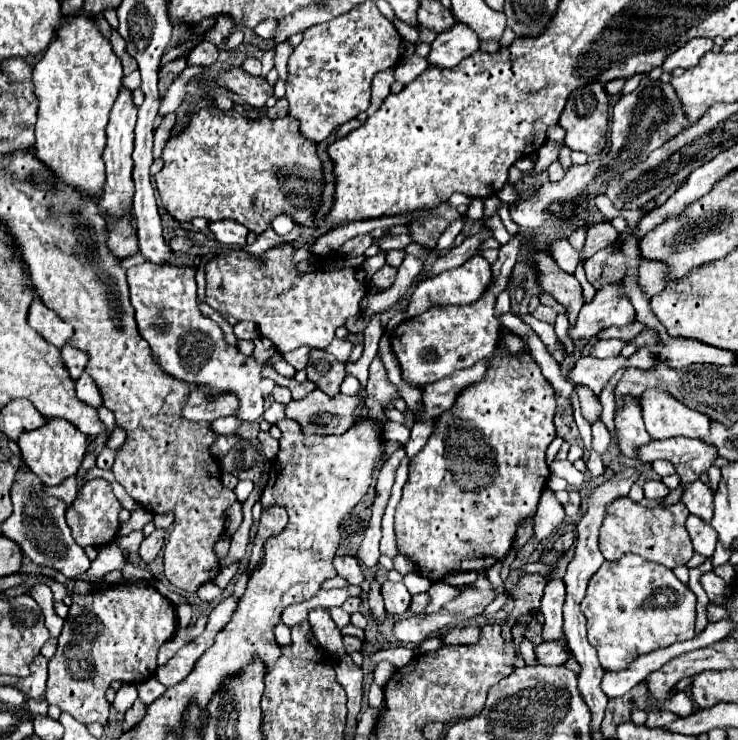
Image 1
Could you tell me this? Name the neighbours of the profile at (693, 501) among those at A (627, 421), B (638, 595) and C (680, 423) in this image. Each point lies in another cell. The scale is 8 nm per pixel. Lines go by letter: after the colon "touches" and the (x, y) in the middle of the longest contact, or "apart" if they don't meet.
A: apart
B: apart
C: apart

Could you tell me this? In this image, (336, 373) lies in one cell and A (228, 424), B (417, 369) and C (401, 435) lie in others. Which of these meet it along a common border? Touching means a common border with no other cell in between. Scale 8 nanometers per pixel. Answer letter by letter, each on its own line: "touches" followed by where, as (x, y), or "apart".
A: apart
B: apart
C: apart

